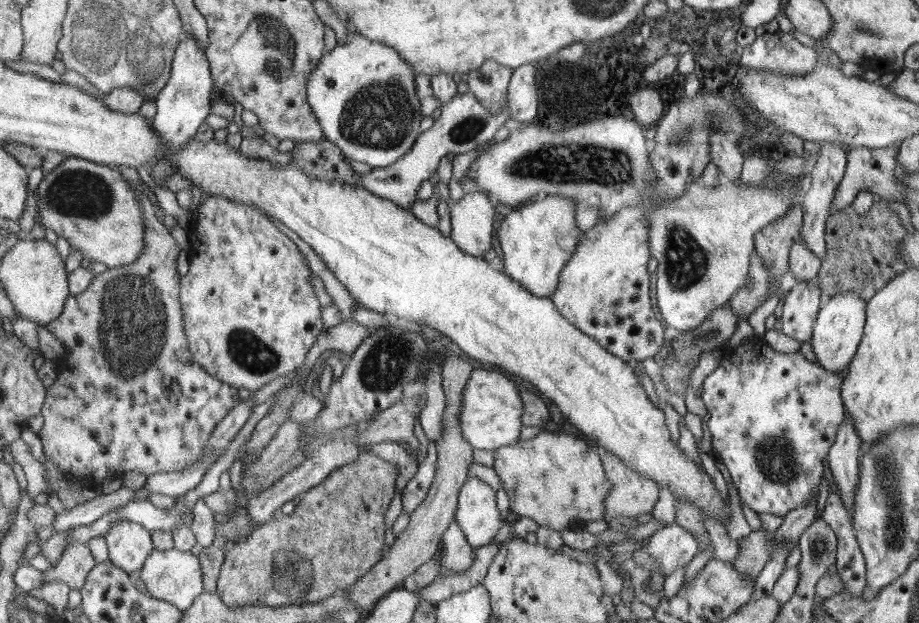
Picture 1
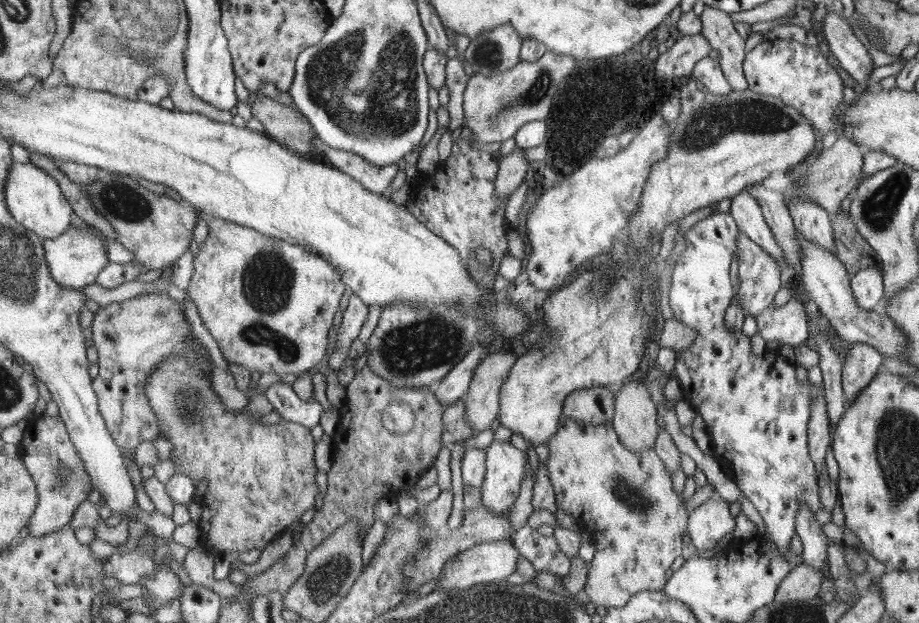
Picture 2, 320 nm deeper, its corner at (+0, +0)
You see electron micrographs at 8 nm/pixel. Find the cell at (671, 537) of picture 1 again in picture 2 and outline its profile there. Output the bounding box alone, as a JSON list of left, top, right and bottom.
[688,492,736,553]

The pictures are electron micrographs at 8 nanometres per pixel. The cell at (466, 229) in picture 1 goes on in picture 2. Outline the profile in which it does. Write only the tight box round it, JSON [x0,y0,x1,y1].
[496,148,529,198]

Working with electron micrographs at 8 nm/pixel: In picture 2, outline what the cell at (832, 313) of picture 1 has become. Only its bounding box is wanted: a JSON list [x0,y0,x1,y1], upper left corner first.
[850,266,884,311]

